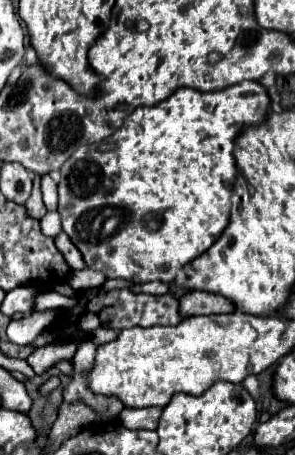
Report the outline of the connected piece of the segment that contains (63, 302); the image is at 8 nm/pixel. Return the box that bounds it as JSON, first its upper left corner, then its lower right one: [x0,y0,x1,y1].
[34,291,77,311]

